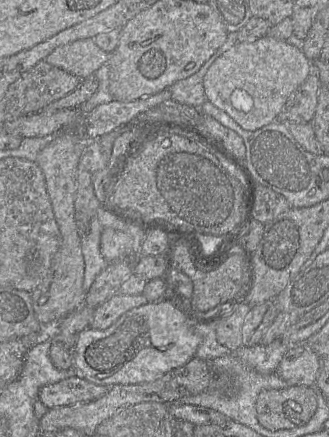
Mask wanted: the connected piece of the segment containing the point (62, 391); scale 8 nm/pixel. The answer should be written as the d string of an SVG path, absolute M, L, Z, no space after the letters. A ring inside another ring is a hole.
M74 375L57 383L43 386L39 390L38 399L48 409L53 409L96 400L105 395L109 388Z

